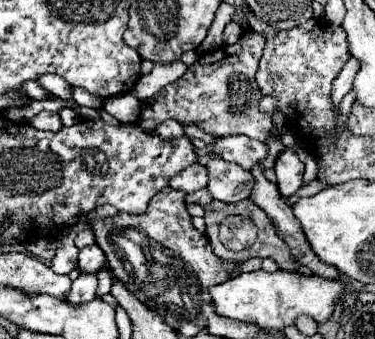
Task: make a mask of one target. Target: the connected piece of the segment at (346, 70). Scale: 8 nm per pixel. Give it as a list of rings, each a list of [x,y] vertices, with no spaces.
[[[350,58],[346,62],[346,66],[342,68],[342,72],[334,78],[332,84],[332,92],[330,92],[330,100],[332,100],[332,108],[338,108],[342,98],[350,92],[350,82],[354,80],[354,70],[358,70],[358,60]]]

